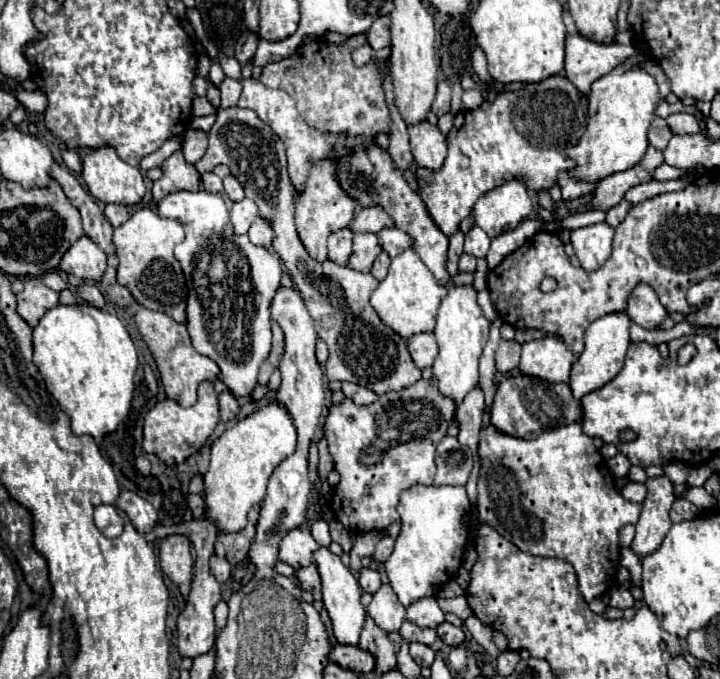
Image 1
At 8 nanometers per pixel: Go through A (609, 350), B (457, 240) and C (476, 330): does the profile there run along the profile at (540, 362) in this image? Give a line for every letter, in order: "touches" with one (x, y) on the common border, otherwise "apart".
A: touches (571, 369)
B: apart
C: apart

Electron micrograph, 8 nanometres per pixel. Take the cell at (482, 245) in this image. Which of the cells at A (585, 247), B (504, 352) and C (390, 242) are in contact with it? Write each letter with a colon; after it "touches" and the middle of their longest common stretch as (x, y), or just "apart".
A: apart
B: apart
C: apart

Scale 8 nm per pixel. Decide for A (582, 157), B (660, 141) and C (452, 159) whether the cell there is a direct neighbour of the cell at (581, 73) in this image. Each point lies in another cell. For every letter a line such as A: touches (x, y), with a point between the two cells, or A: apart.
A: touches (611, 70)
B: apart
C: touches (575, 86)

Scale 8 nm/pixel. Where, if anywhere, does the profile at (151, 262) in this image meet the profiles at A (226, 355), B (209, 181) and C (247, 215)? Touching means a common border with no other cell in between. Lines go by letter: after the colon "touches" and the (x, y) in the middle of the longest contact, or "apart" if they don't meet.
A: touches (177, 259)
B: apart
C: apart

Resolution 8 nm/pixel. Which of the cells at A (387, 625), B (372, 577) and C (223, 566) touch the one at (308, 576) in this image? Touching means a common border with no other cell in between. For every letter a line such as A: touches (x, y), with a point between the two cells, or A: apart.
A: apart
B: apart
C: apart

